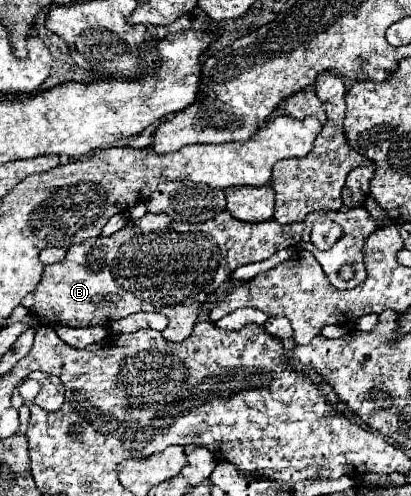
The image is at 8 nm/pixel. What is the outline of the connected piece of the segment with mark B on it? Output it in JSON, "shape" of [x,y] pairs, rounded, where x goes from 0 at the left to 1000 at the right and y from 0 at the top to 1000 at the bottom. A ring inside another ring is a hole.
{"shape":[[[555,425],[530,429],[501,450],[428,450],[399,429],[355,429],[341,442],[316,442],[292,466],[268,478],[229,478],[195,494],[175,494],[156,526],[107,538],[102,563],[78,591],[54,603],[54,615],[97,643],[112,659],[214,659],[214,655],[273,655],[277,647],[336,627],[394,631],[414,643],[414,655],[394,667],[409,688],[453,683],[482,647],[487,623],[501,619],[506,599],[589,534],[652,522],[681,502],[720,498],[735,474],[740,450],[681,454],[667,442],[637,450],[594,450],[569,442]]]}

